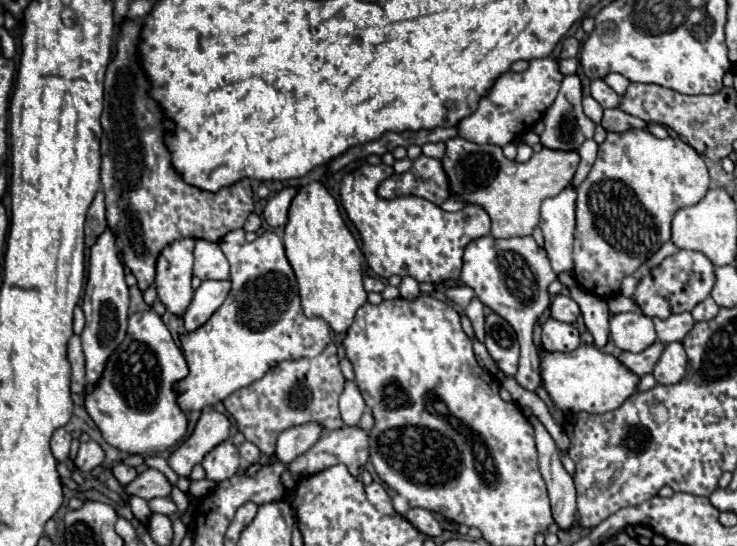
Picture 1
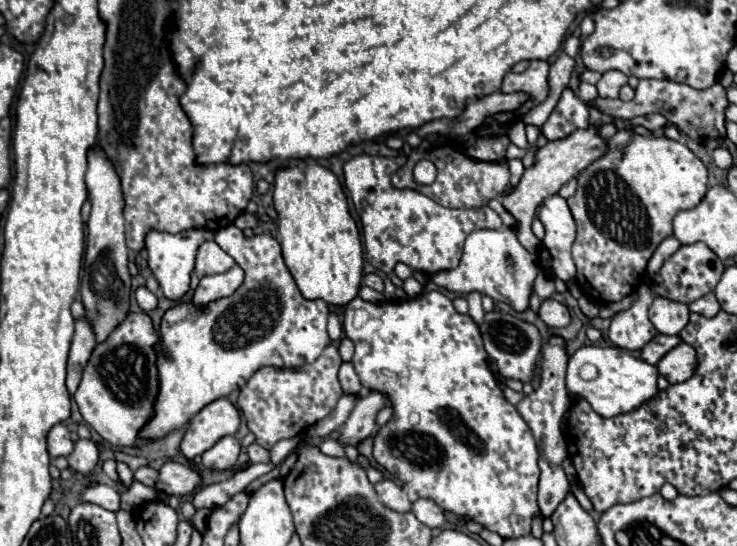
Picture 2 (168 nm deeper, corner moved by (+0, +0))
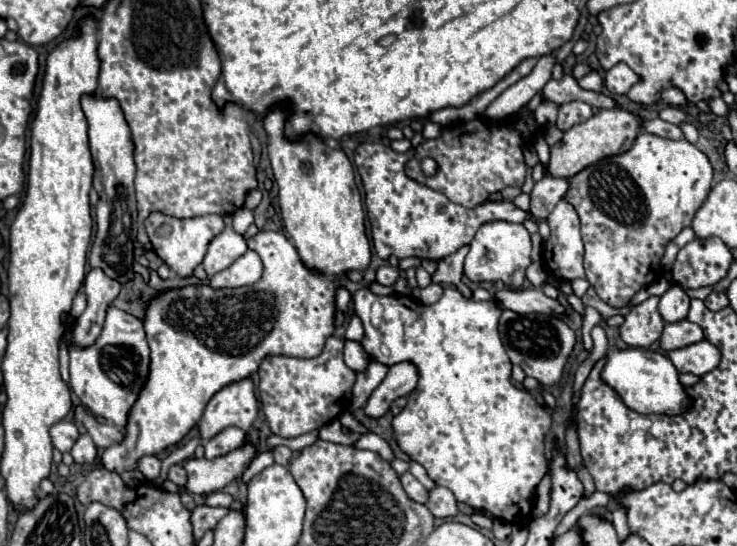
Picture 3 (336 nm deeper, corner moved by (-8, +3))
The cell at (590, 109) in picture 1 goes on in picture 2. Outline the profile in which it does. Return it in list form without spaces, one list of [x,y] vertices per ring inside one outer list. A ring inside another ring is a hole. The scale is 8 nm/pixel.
[[[582,82],[580,84],[580,92],[578,92],[578,96],[580,96],[580,100],[590,108],[592,104],[594,104],[594,100],[598,98],[598,92],[596,92],[596,86],[592,86],[592,84],[586,84],[586,82]]]

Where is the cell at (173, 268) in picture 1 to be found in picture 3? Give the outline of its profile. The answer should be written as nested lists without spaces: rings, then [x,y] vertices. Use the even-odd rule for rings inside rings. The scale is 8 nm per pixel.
[[[160,211],[150,213],[146,219],[146,233],[150,237],[150,243],[156,251],[156,255],[180,277],[190,277],[194,267],[202,263],[206,255],[208,243],[220,235],[224,229],[224,221],[220,215],[202,215],[202,217],[192,217],[192,219],[178,219],[172,215],[164,215]]]

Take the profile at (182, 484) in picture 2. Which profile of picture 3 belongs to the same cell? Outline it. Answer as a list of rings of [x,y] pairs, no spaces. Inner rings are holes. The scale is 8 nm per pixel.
[[[244,443],[242,447],[216,457],[216,459],[188,459],[184,469],[188,473],[186,489],[190,493],[208,495],[224,489],[232,479],[240,477],[246,465],[256,457],[256,447],[252,443]]]

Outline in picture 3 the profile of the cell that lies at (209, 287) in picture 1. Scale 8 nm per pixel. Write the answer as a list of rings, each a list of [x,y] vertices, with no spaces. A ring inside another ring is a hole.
[[[248,249],[240,259],[236,259],[228,269],[216,273],[210,279],[210,285],[216,289],[222,287],[244,287],[252,285],[262,277],[262,261],[256,251]]]

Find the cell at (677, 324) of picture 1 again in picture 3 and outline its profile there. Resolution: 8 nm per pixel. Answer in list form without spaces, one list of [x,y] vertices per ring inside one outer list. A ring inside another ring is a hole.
[[[672,285],[660,297],[660,315],[666,323],[676,323],[686,319],[688,307],[690,307],[690,297],[680,285]]]

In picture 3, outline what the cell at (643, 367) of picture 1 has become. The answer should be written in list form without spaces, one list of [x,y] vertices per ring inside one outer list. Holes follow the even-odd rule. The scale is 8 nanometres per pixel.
[[[688,319],[676,321],[676,323],[666,323],[664,333],[660,337],[660,347],[664,351],[672,351],[672,349],[680,349],[692,343],[698,343],[704,339],[704,331],[700,325],[690,323]]]

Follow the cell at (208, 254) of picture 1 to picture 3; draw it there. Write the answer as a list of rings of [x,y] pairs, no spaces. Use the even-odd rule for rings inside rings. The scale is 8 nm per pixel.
[[[226,217],[226,229],[216,239],[212,239],[212,243],[208,245],[208,253],[202,261],[204,271],[208,273],[208,277],[224,271],[242,253],[246,253],[246,249],[248,249],[246,239],[232,229],[232,219]]]

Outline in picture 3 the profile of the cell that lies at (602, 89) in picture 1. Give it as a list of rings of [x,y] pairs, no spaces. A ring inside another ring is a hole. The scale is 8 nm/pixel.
[[[626,63],[614,65],[604,75],[604,85],[608,87],[610,93],[616,95],[626,95],[634,83],[638,83],[638,75]]]

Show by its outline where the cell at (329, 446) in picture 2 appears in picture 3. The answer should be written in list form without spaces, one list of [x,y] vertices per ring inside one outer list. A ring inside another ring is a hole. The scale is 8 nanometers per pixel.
[[[366,433],[366,435],[362,435],[360,441],[356,443],[356,447],[358,447],[358,449],[376,451],[376,453],[378,453],[382,459],[386,459],[386,461],[392,461],[392,459],[394,459],[392,447],[390,447],[382,437],[378,437],[376,433]]]

